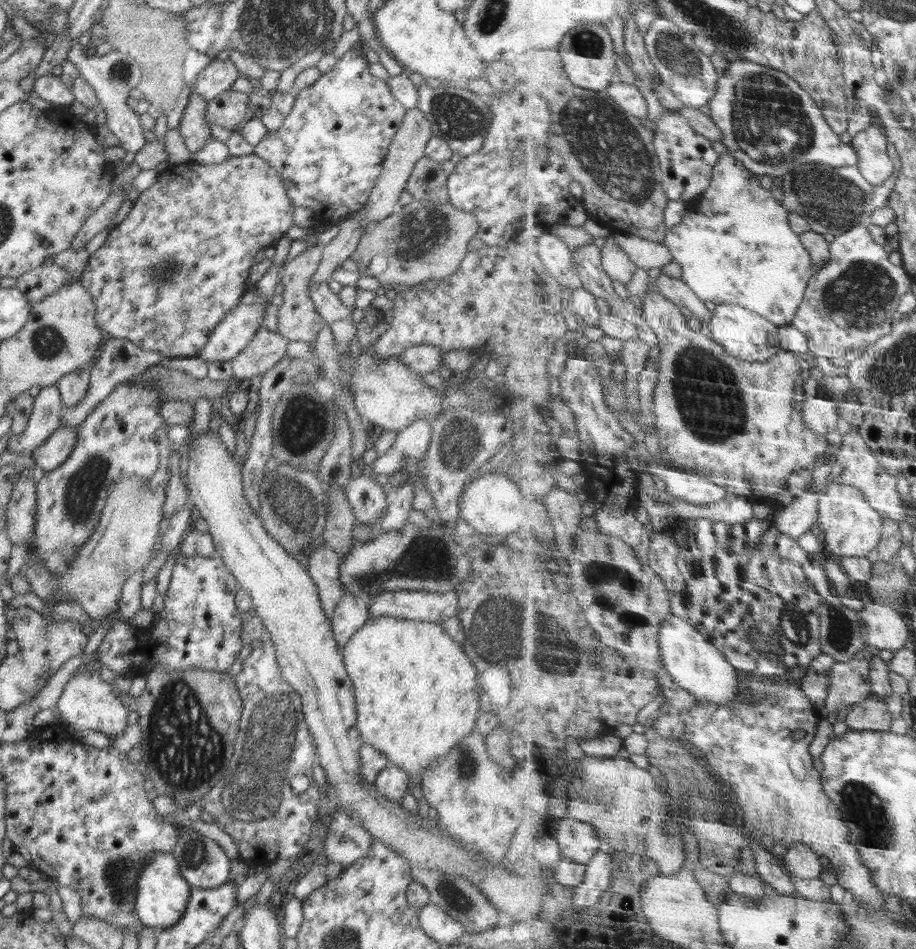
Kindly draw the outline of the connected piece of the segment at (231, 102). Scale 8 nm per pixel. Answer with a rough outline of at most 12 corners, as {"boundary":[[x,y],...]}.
{"boundary":[[222,92],[207,102],[205,120],[236,132],[247,118],[248,94]]}

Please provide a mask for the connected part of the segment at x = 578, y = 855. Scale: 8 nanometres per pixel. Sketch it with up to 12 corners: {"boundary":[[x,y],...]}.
{"boundary":[[567,815],[557,840],[585,865],[600,851],[596,825]]}

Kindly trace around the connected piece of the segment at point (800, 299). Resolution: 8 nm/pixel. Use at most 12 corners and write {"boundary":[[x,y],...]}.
{"boundary":[[723,154],[665,245],[712,306],[783,327],[814,259],[771,189]]}

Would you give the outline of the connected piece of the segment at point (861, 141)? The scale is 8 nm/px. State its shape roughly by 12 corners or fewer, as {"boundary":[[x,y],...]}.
{"boundary":[[874,122],[853,140],[863,175],[880,186],[896,172],[887,130]]}

